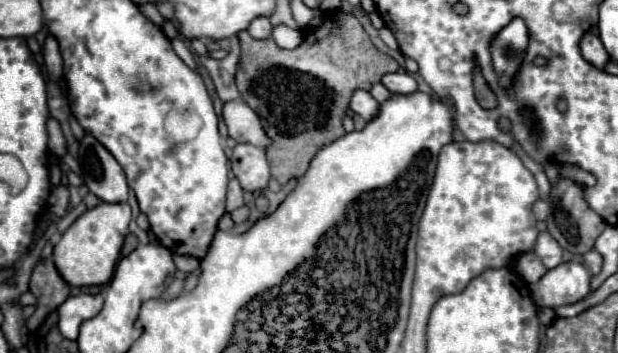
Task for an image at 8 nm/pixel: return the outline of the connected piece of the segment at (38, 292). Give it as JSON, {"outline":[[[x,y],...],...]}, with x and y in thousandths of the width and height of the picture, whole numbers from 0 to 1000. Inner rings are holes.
{"outline":[[[68,734],[52,768],[49,819],[58,836],[61,864],[55,881],[55,909],[45,909],[42,921],[49,938],[58,938],[74,892],[107,853],[107,841],[113,841],[113,807],[97,785],[84,734]]]}

